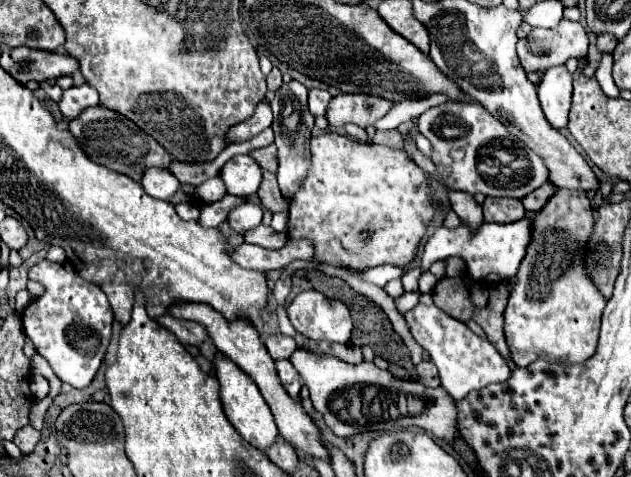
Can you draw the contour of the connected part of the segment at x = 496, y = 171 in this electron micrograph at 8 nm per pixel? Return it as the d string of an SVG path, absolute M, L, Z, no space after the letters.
M475 102L439 104L419 116L417 128L431 142L433 162L437 166L437 180L453 190L461 190L471 196L481 192L485 196L523 198L549 180L549 170L545 168L545 162L541 160L541 156L537 156L537 152L529 150L521 140L517 140L517 136L509 134L507 128L501 126L501 122L497 118L489 116L489 112L485 112L485 108L481 108L481 104L475 104Z

